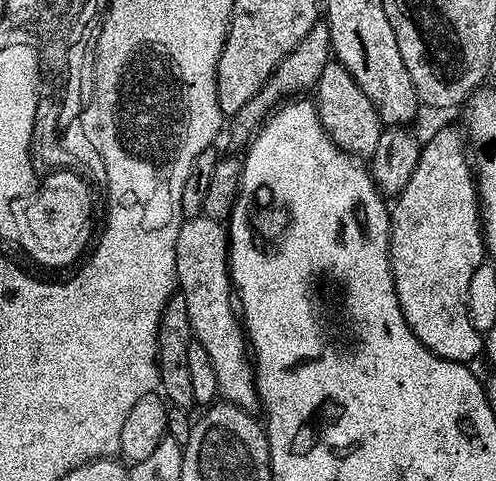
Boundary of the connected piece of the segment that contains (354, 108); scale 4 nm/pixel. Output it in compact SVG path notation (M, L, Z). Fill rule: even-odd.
M329 60L325 68L321 68L321 76L313 87L313 101L325 132L339 145L340 150L346 150L356 158L370 159L373 148L377 148L377 140L381 140L385 124L380 120L373 100L361 92L357 80L353 80L341 63Z

